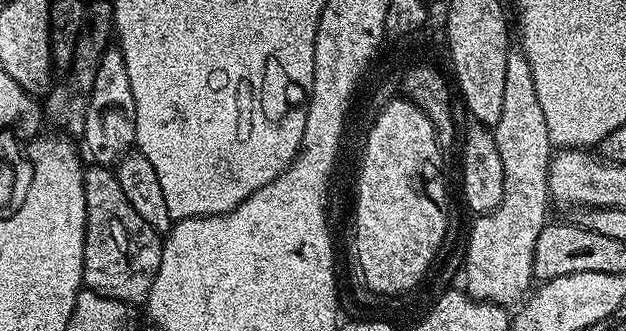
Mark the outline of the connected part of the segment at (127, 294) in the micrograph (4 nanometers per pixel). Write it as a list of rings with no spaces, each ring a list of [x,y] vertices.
[[[89,164],[84,171],[86,187],[86,235],[84,236],[84,285],[93,289],[98,295],[125,301],[133,307],[147,302],[148,292],[154,283],[154,275],[158,275],[160,262],[161,234],[156,232],[134,207],[130,207],[130,199],[122,191],[115,172],[111,168]]]

